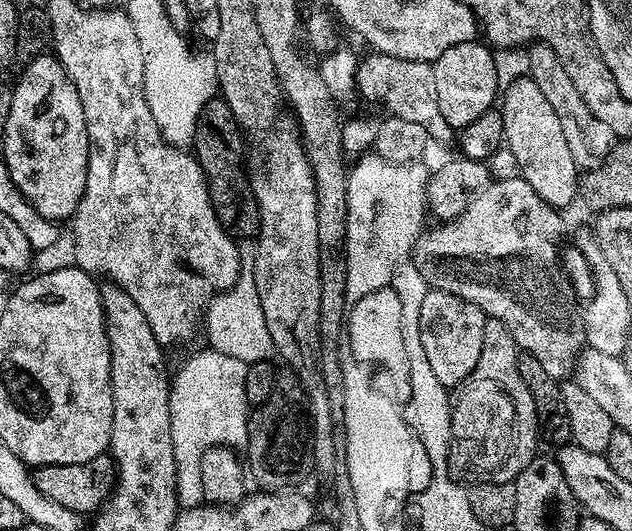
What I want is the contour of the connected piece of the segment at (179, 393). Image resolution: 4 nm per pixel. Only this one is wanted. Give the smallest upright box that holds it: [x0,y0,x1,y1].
[170,348,251,507]

